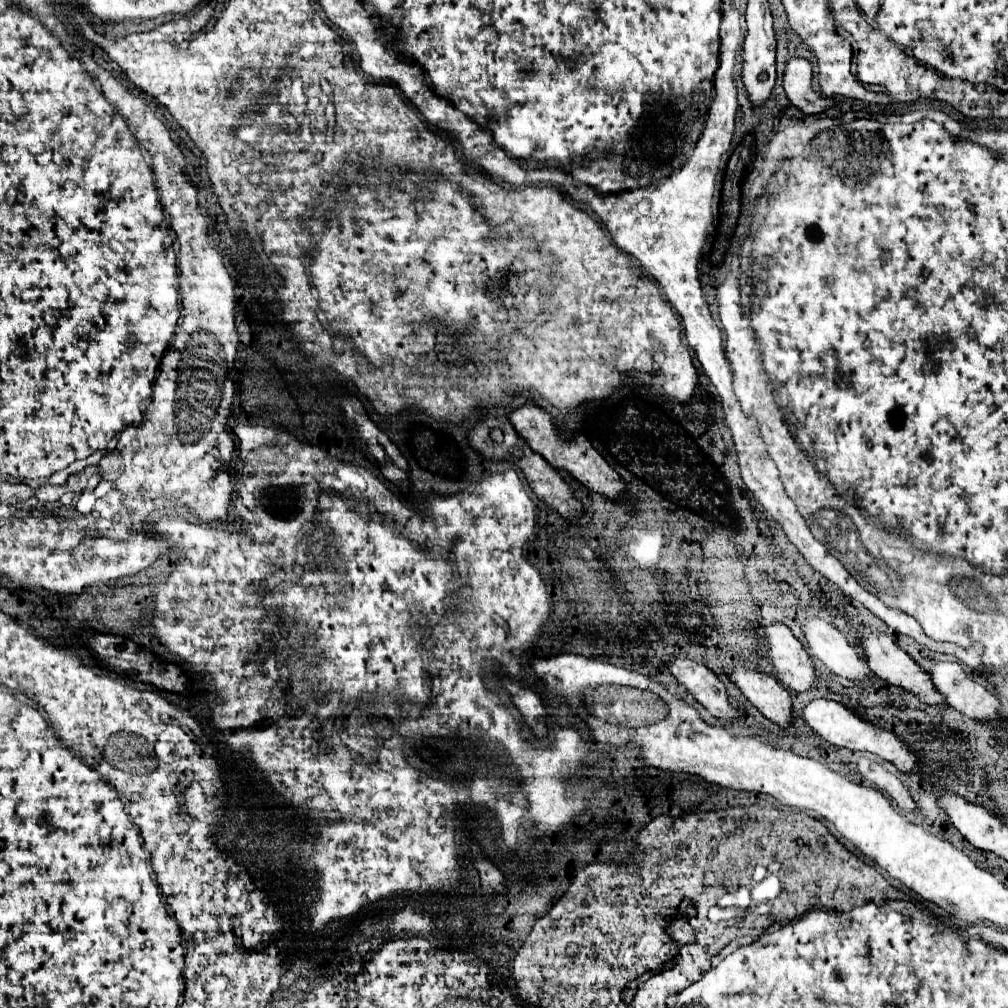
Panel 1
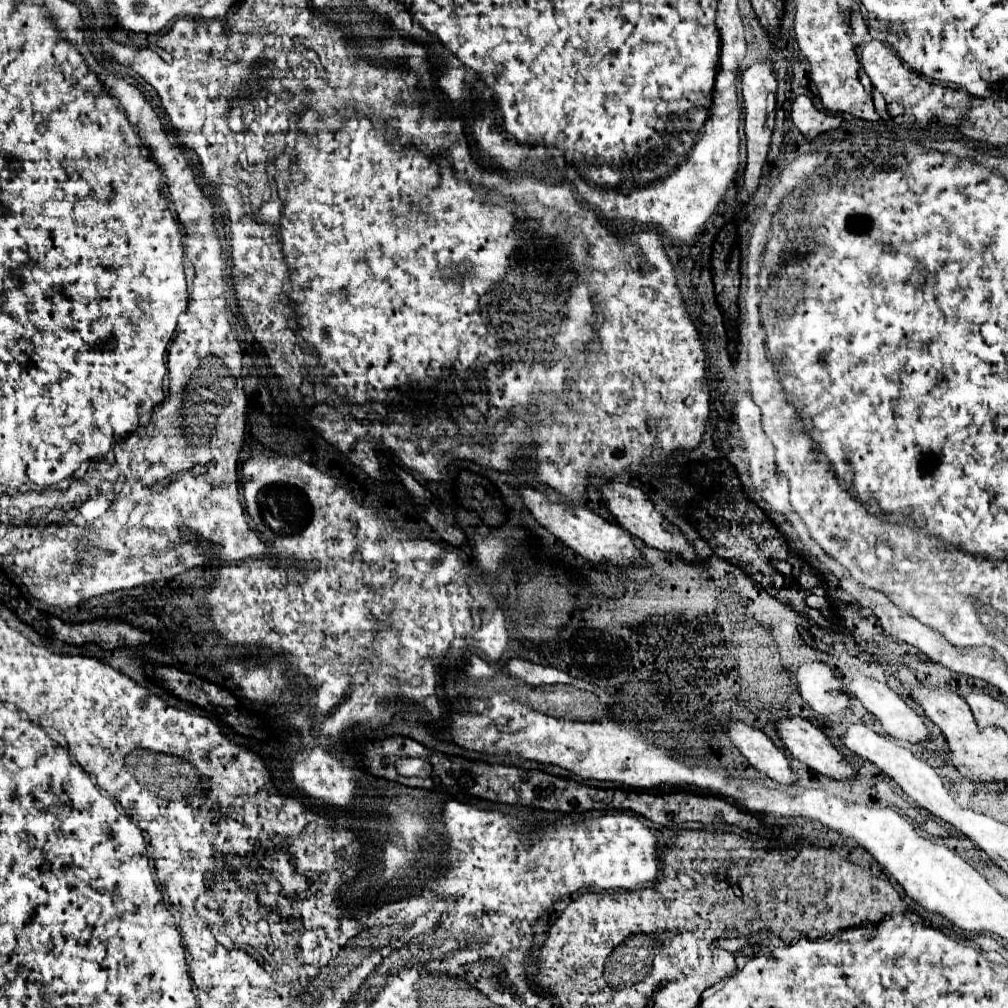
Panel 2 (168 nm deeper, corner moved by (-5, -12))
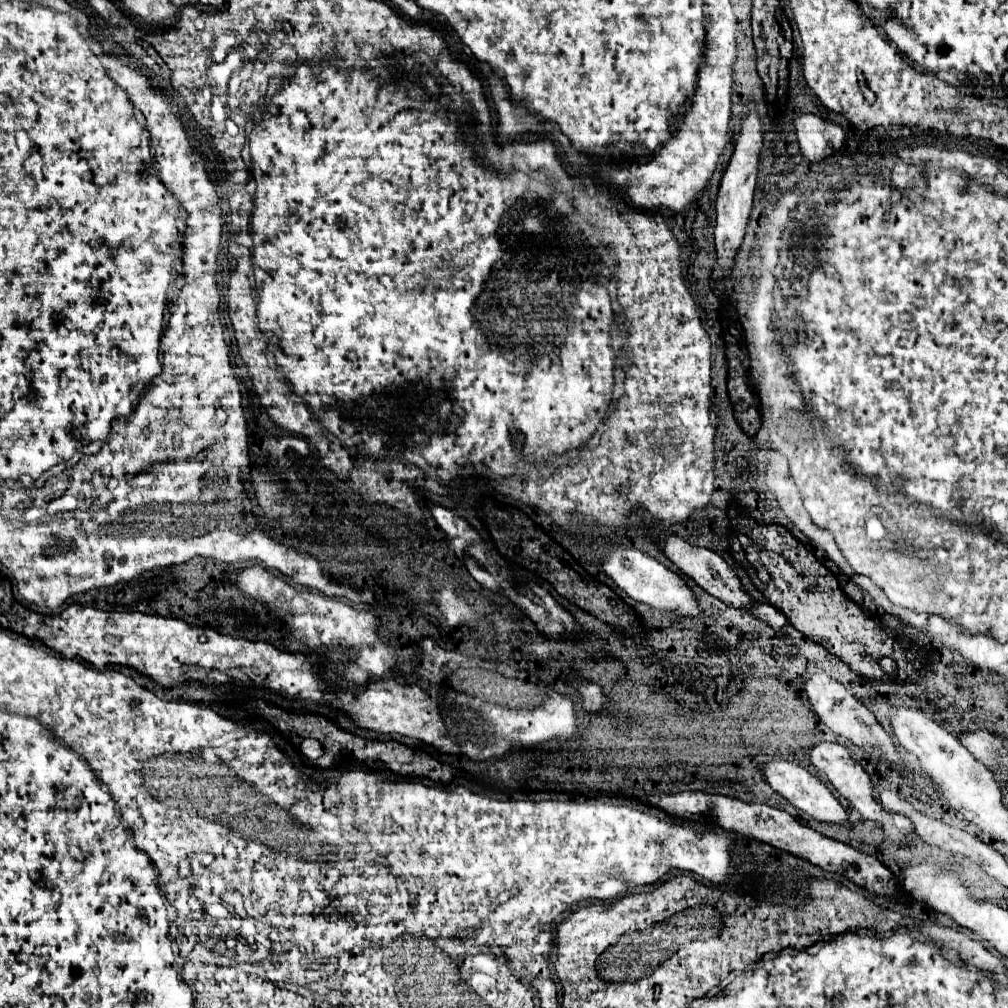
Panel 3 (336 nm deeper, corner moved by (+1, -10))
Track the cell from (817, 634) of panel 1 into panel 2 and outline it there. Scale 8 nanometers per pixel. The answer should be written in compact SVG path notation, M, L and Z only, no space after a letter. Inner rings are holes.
M856 672L856 674L852 674L850 680L848 680L846 694L852 696L852 698L856 698L868 712L872 712L872 714L880 720L880 724L882 724L882 728L884 728L886 734L890 734L890 736L894 736L894 738L908 740L908 742L912 742L912 744L922 742L924 738L928 738L930 730L926 728L926 724L922 722L922 718L920 718L894 690L890 690L884 682L878 682L878 680L874 680L874 678L866 678L864 674Z

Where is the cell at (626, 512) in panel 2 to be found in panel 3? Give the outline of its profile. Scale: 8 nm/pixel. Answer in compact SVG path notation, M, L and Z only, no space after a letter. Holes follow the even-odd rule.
M668 536L668 538L666 538L664 554L666 554L688 578L692 578L698 586L702 586L708 594L712 594L714 598L718 598L718 600L724 602L726 606L746 608L754 618L764 620L778 636L784 636L784 634L786 634L786 630L784 630L784 626L786 626L786 616L784 616L780 610L776 610L774 606L770 606L770 604L756 602L756 600L744 590L740 578L736 576L736 572L726 564L726 560L724 560L720 554L716 554L716 552L712 552L712 550L708 550L708 548L692 546L692 544L684 542L684 540L678 538L678 536Z

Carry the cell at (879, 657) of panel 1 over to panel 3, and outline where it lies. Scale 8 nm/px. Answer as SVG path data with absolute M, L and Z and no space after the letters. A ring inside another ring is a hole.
M986 730L970 732L970 734L960 734L958 738L974 754L974 758L980 760L986 766L994 766L994 762L1000 758L998 750L1002 748L1002 744L1000 744L998 738L994 738Z

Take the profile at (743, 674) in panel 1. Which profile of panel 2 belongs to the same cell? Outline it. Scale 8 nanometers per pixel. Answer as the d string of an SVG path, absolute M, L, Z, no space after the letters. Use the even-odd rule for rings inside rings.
M778 716L774 718L774 726L786 750L808 768L838 780L850 778L854 774L852 766L844 762L838 750L824 736L824 732L816 728L810 720L804 720L800 716Z

